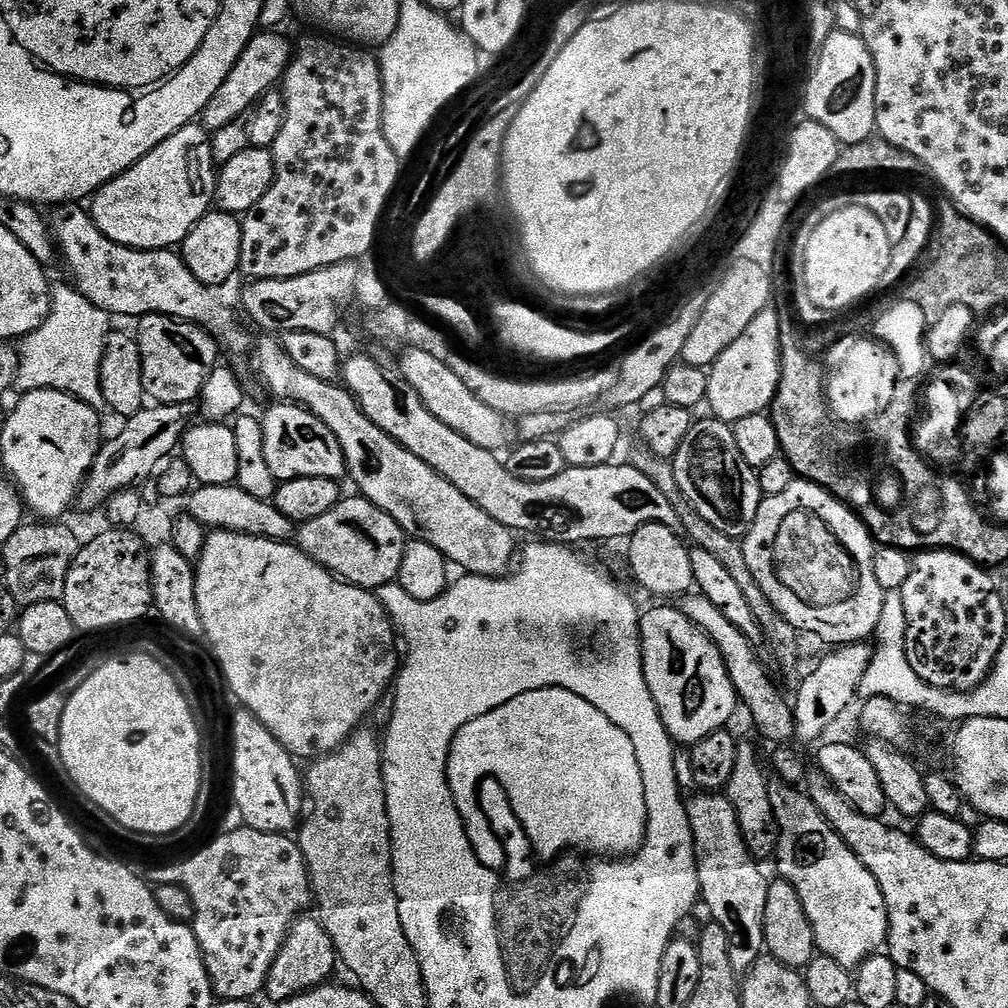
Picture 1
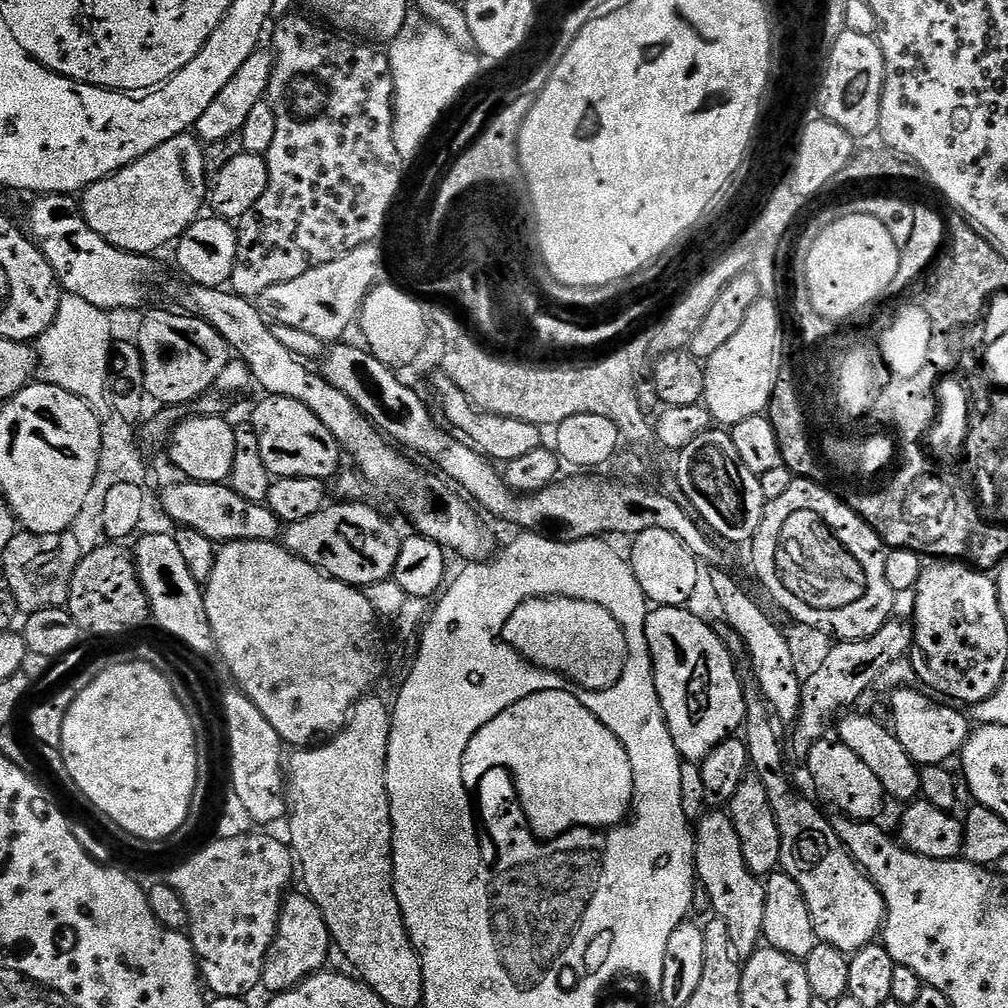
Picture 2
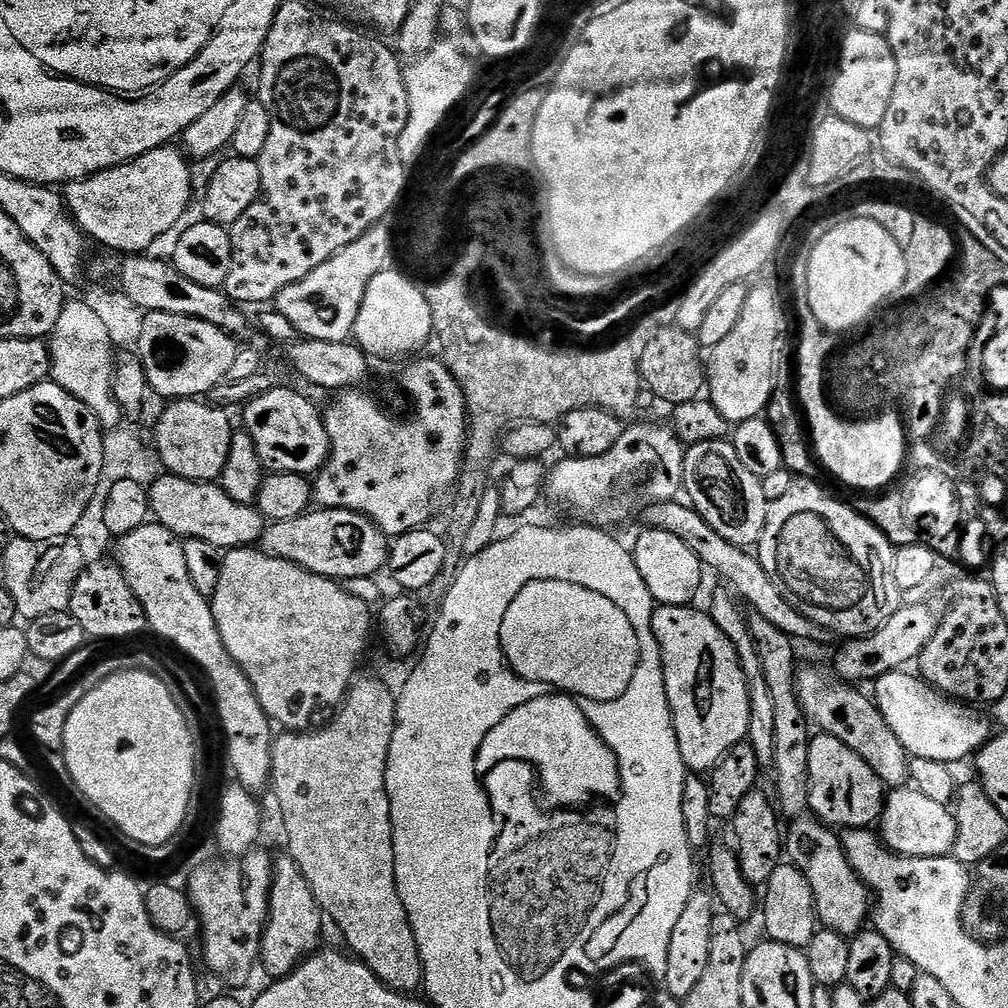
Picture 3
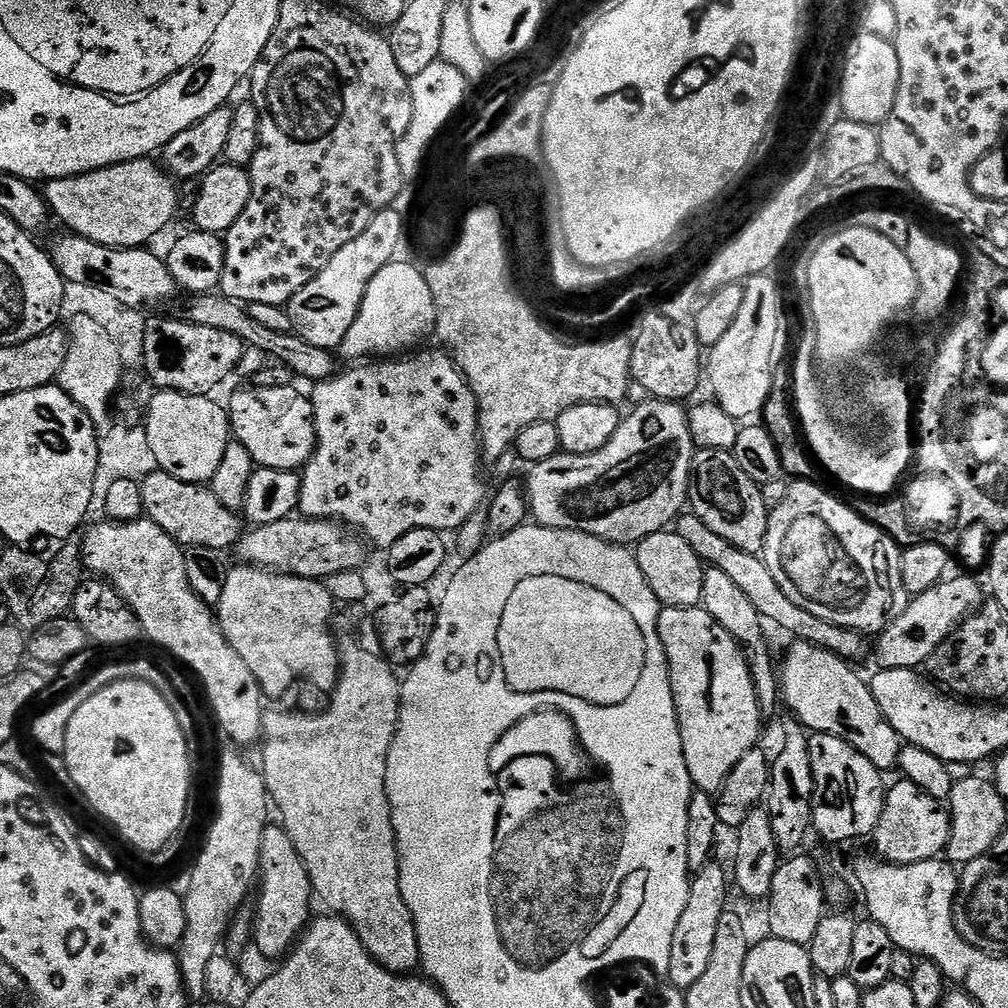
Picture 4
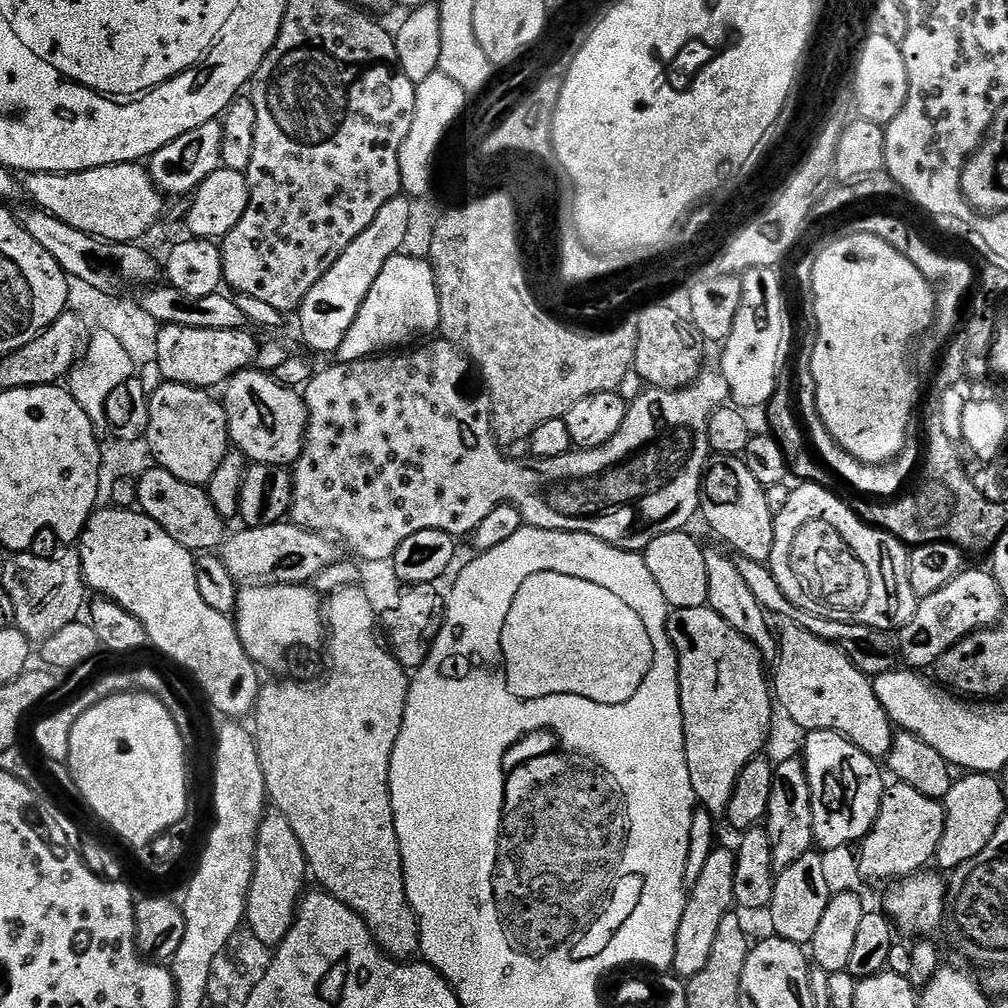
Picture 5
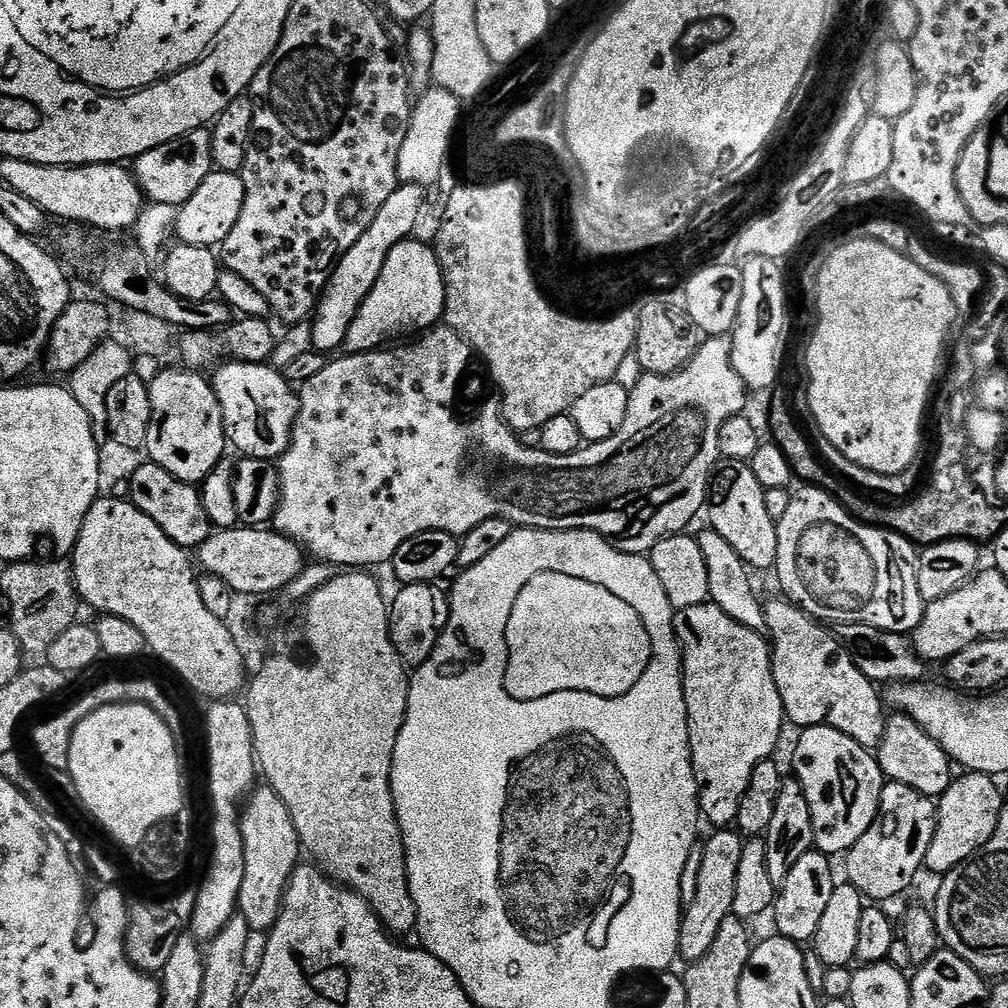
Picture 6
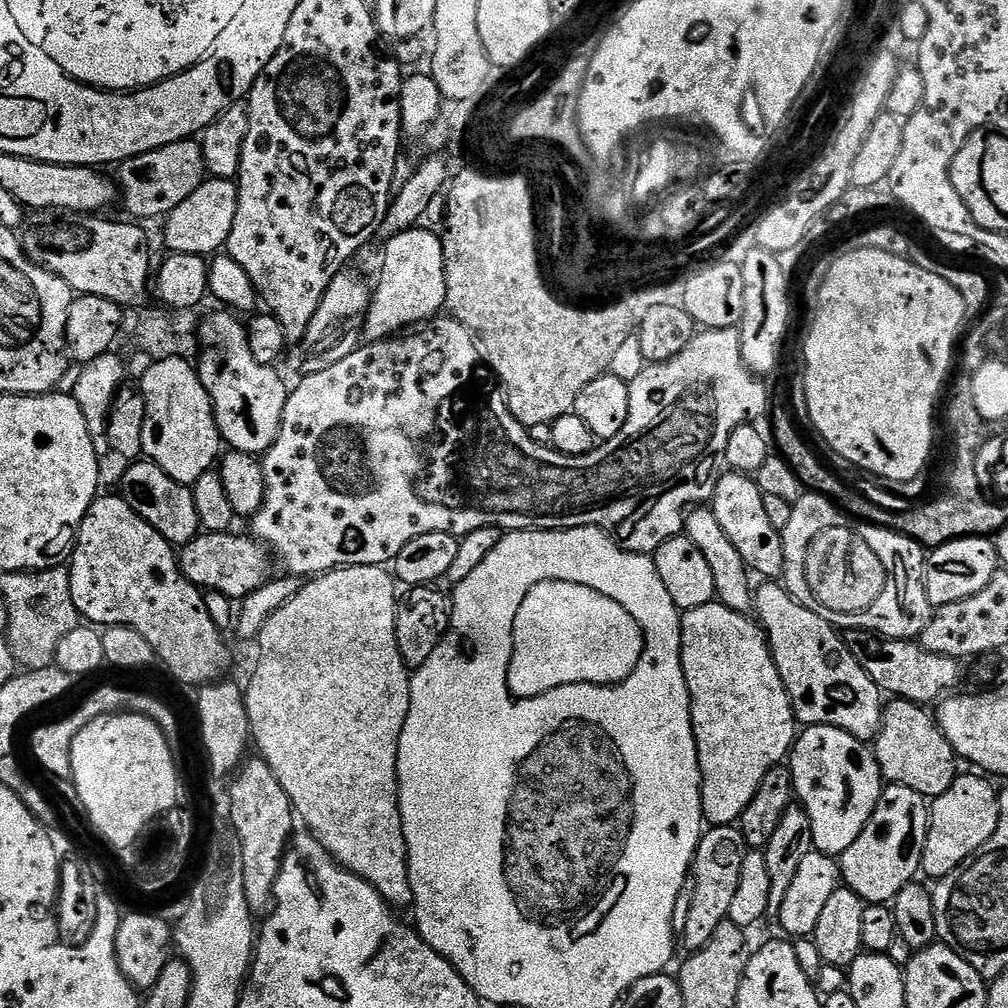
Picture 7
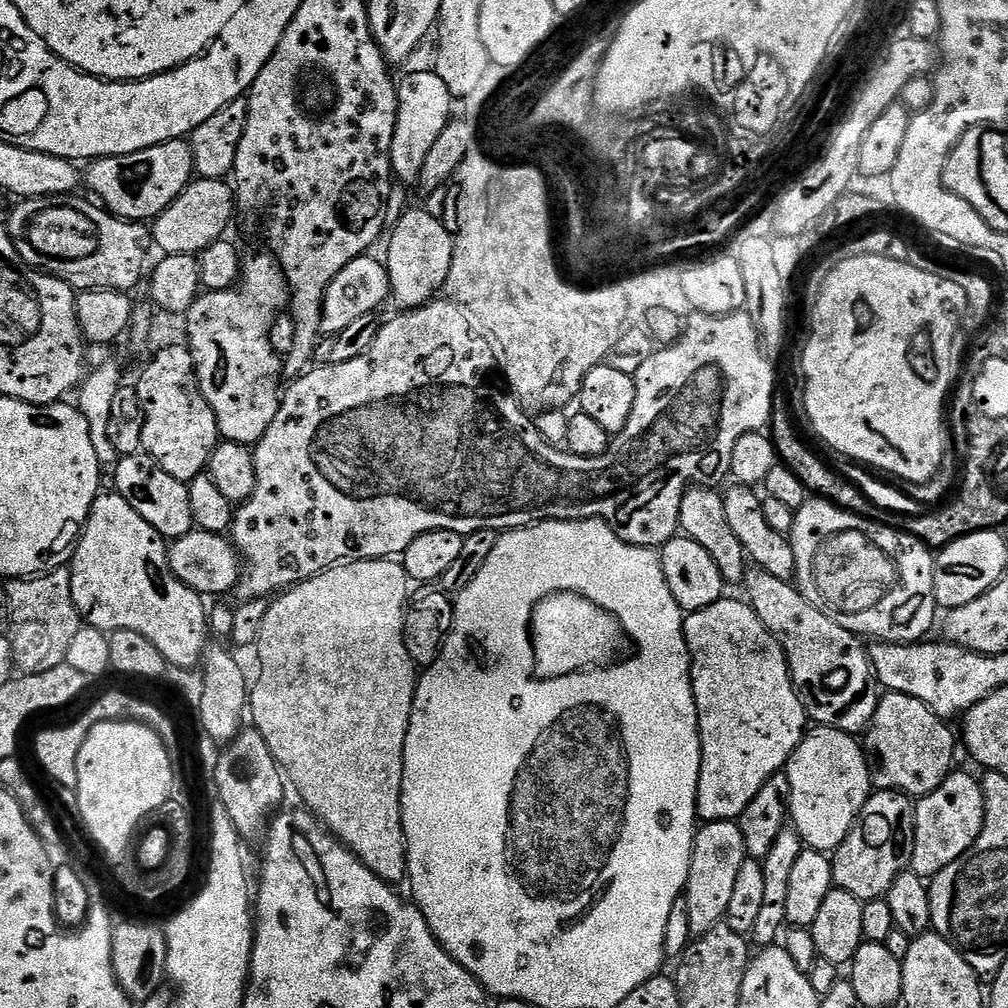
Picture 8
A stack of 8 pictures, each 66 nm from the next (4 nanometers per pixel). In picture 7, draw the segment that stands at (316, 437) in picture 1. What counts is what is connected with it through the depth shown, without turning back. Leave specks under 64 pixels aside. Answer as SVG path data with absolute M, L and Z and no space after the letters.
M216 310L213 316L208 316L205 320L201 319L198 324L198 340L202 345L202 351L198 356L198 371L200 374L200 381L202 386L206 386L206 394L210 394L212 399L212 408L216 412L216 429L220 432L221 441L229 449L238 451L238 452L250 452L253 454L263 454L270 450L270 446L274 446L274 442L278 438L278 430L282 426L282 414L286 410L286 402L288 401L288 394L290 391L289 385L284 385L284 380L279 376L275 371L277 370L271 364L263 364L258 362L258 358L254 358L254 354L250 350L248 345L248 329L246 327L245 321L240 321L241 317L239 315L233 314L228 310Z

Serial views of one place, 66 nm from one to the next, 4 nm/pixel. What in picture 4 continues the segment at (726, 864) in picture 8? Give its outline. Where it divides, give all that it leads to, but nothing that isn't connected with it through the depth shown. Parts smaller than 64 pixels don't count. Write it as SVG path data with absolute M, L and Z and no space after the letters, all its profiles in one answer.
M709 862L700 872L691 877L688 886L688 897L686 898L686 910L682 910L682 918L674 926L670 934L672 940L668 944L667 983L671 987L686 990L702 978L706 971L710 958L714 951L714 937L718 927L718 918L729 907L728 888L730 892L730 876L720 864Z

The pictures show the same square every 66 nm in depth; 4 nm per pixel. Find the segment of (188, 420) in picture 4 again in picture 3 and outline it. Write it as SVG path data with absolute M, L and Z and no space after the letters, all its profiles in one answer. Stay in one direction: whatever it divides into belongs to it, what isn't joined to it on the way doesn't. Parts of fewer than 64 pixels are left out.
M200 398L174 400L167 407L156 424L154 443L161 465L171 475L187 480L219 481L226 466L226 454L230 454L230 438L234 431L234 425L228 421L229 413Z

